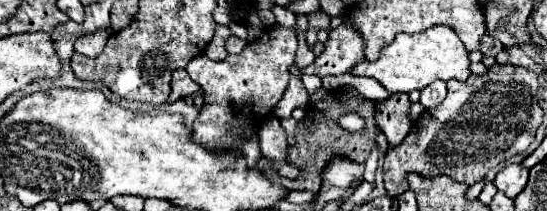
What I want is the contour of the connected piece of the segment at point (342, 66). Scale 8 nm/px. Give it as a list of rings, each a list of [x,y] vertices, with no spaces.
[[[345,21],[329,33],[325,49],[313,65],[303,69],[303,73],[319,77],[349,73],[361,61],[365,61],[365,41],[353,23]]]

